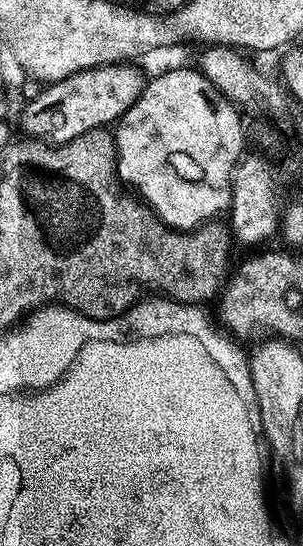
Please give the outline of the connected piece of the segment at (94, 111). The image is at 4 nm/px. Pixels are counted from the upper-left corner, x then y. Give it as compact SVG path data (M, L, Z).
M107 64L81 70L59 82L49 83L35 99L22 107L22 130L27 139L51 146L62 146L68 140L76 140L89 130L101 130L117 123L122 115L136 104L146 87L147 75L142 75L134 64Z

